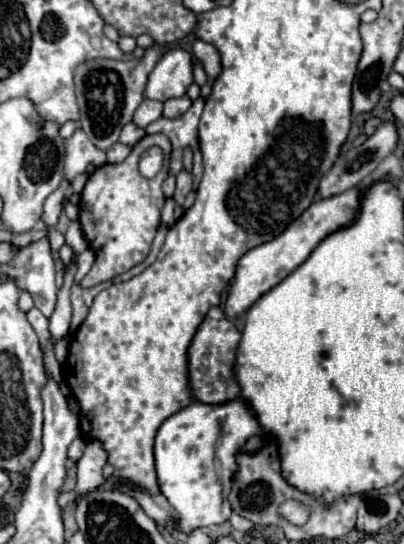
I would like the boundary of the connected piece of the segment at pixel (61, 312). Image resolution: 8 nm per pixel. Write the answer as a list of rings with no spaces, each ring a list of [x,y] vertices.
[[[75,262],[67,266],[65,272],[65,282],[61,286],[61,294],[59,294],[59,304],[53,312],[53,316],[49,318],[49,334],[51,334],[51,342],[55,344],[57,340],[61,340],[63,336],[67,336],[69,332],[69,322],[71,322],[71,302],[69,302],[69,288],[73,284],[73,270],[75,270]]]

